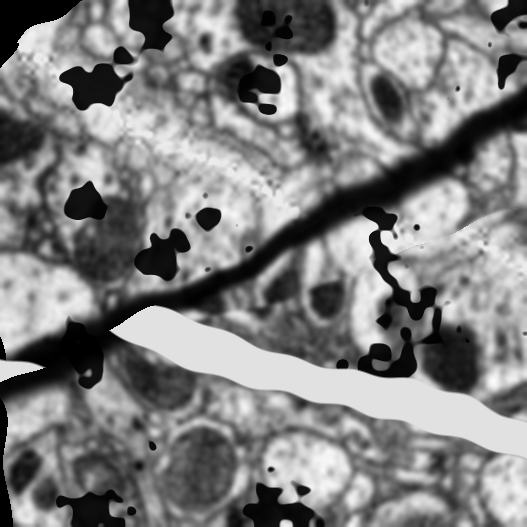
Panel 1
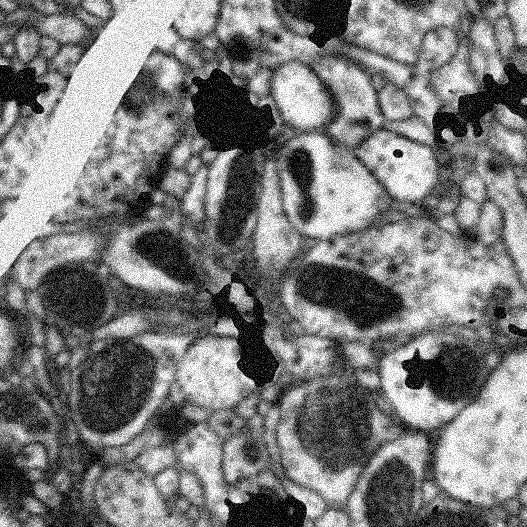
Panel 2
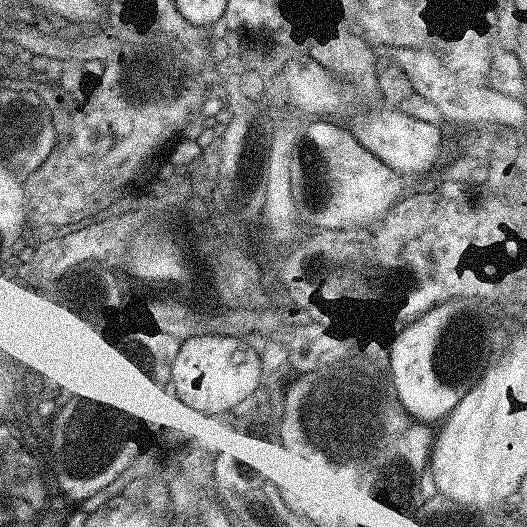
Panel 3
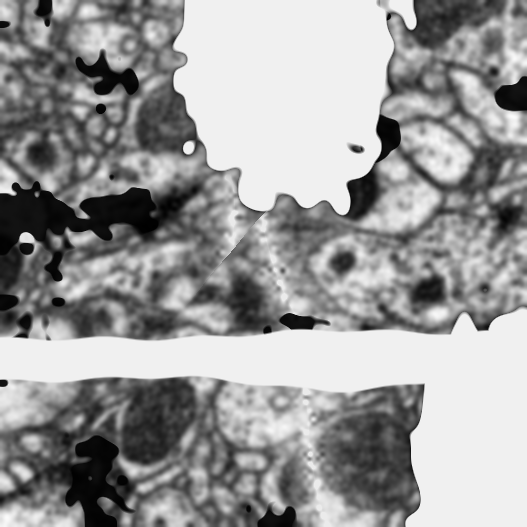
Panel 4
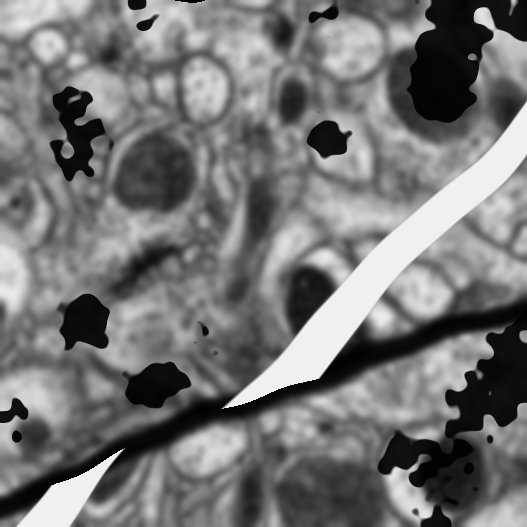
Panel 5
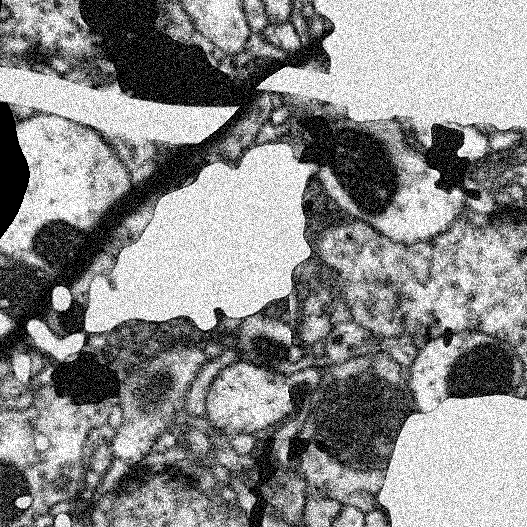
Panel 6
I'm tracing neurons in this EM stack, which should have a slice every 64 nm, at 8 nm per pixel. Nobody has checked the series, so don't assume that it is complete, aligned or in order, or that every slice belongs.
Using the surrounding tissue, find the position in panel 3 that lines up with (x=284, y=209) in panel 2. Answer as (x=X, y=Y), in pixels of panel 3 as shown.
(x=291, y=193)

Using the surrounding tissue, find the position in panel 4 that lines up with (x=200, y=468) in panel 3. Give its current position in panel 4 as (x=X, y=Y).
(x=242, y=484)

